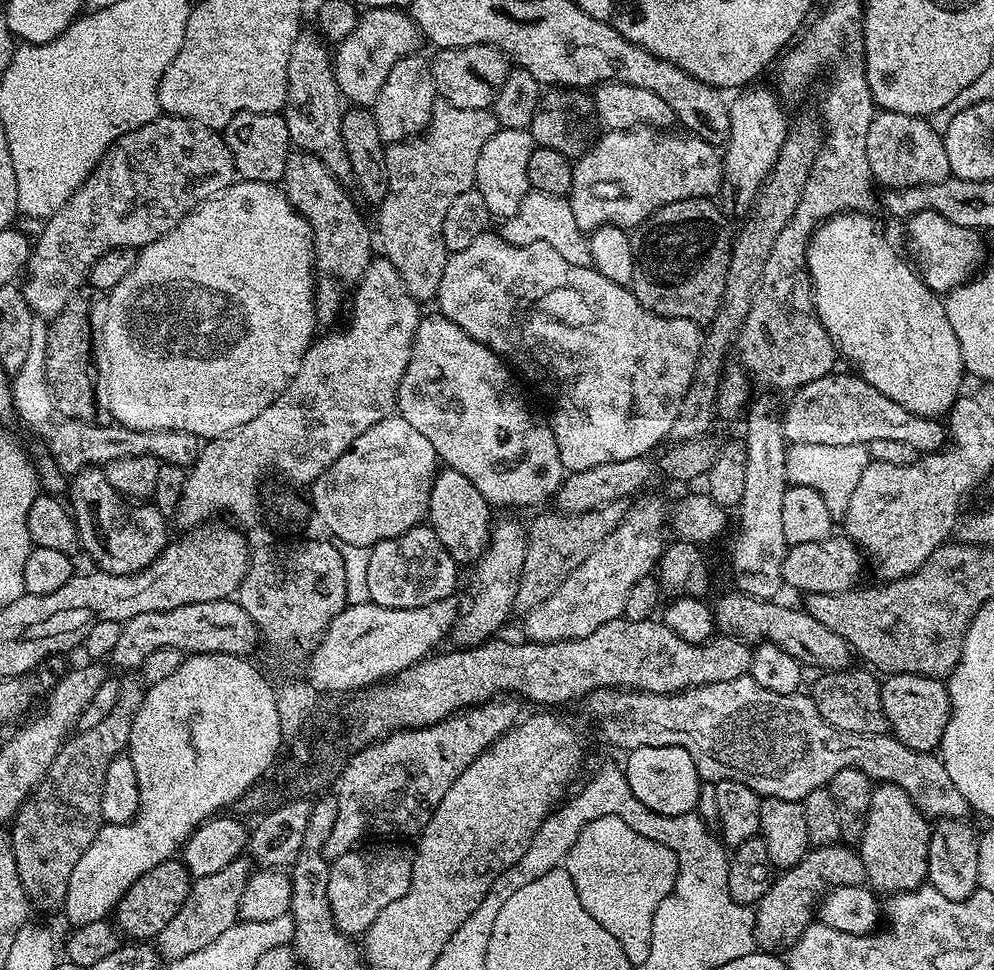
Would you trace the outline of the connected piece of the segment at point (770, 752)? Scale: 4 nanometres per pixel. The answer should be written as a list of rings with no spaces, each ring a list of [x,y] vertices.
[[[744,675],[726,682],[694,685],[680,692],[666,694],[629,690],[623,686],[599,688],[596,692],[588,693],[586,703],[606,743],[624,750],[646,746],[684,747],[693,758],[694,766],[704,782],[733,780],[749,787],[761,798],[773,796],[802,802],[806,794],[825,787],[830,778],[838,774],[838,770],[857,768],[873,782],[902,786],[902,790],[910,794],[914,806],[918,806],[918,810],[929,818],[958,820],[969,815],[966,798],[962,798],[954,782],[950,782],[950,774],[946,774],[946,766],[939,755],[910,750],[910,746],[898,742],[891,734],[867,736],[838,730],[830,726],[822,714],[818,714],[811,695],[800,695],[799,691],[778,694],[774,690],[766,690],[758,686],[751,676]]]

